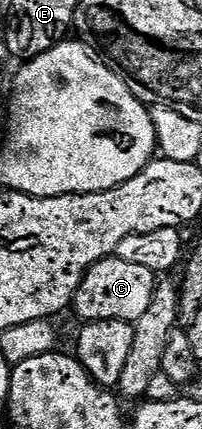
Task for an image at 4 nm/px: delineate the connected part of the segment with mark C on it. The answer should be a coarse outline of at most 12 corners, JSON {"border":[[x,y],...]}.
{"border":[[109,257],[82,277],[74,312],[84,323],[146,313],[157,272]]}

